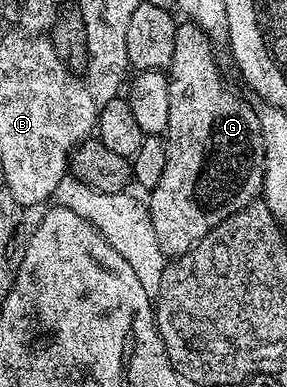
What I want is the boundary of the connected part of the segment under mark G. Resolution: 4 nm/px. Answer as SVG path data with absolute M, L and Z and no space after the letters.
M183 22L175 29L175 49L169 65L169 122L165 139L167 157L161 182L150 189L149 211L157 242L164 257L185 256L209 230L237 210L249 206L263 191L263 135L258 111L250 108L223 81L212 37L194 22Z

